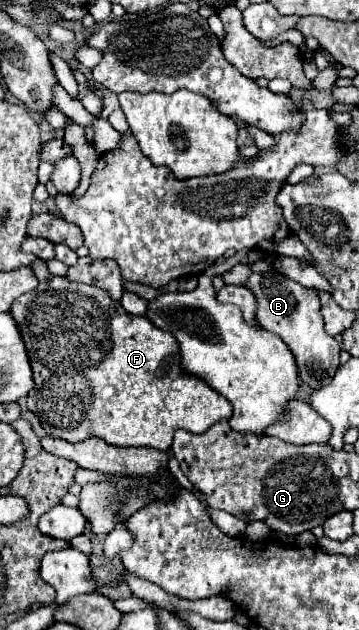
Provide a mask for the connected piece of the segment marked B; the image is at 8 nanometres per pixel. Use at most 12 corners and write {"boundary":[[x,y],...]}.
{"boundary":[[251,274],[257,322],[293,352],[313,390],[339,368],[315,290]]}

